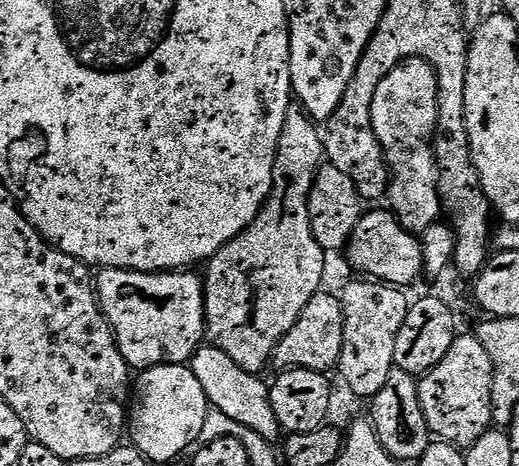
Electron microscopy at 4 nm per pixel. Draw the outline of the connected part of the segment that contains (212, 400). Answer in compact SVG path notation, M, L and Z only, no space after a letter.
M200 345L191 356L189 366L193 376L201 383L207 402L225 418L232 419L232 424L247 427L268 441L275 441L281 435L279 422L273 413L268 384L263 384L258 374L241 369L241 365L237 365L229 353L221 353L221 349L210 345Z

